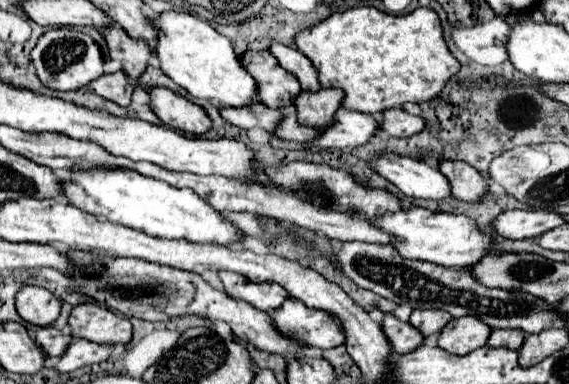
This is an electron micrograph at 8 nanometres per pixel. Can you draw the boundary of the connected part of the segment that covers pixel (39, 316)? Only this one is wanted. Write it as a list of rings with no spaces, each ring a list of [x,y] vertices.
[[[23,286],[17,292],[17,312],[19,316],[37,326],[51,326],[61,314],[61,302],[49,290],[37,286]]]

